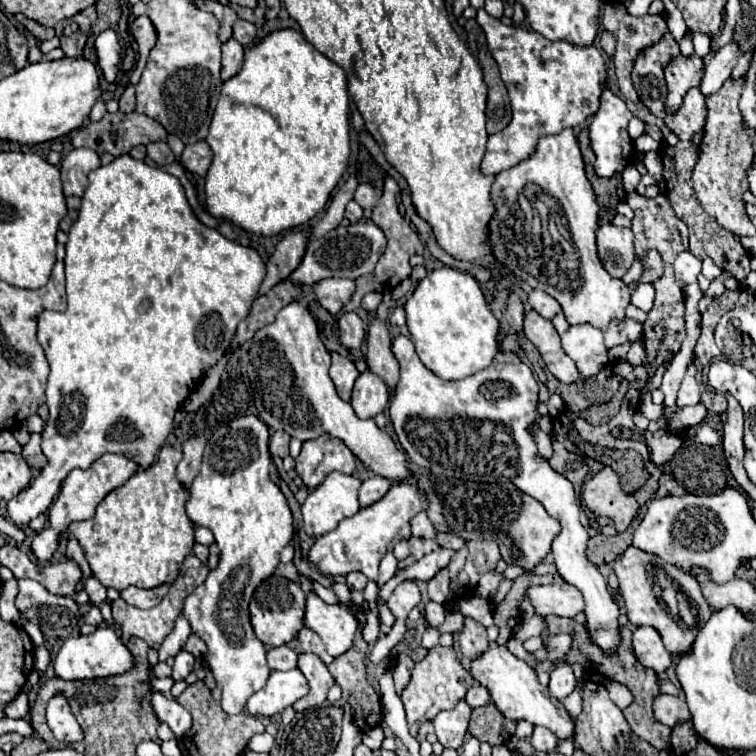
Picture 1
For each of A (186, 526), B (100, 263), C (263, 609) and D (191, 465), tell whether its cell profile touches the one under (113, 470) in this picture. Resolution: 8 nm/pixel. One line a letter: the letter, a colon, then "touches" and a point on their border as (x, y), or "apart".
A: touches (100, 502)
B: touches (88, 468)
C: apart
D: apart

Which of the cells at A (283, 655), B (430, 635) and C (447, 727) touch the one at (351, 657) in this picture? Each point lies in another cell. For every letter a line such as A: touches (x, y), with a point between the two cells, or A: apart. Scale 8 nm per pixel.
A: apart
B: apart
C: apart

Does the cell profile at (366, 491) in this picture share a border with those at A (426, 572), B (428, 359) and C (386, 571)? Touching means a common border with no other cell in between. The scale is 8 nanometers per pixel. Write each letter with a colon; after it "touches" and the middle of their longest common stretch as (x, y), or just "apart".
A: apart
B: apart
C: apart

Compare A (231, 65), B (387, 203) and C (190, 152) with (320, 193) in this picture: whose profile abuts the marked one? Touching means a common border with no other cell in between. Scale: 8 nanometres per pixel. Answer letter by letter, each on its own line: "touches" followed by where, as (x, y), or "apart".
A: touches (240, 67)
B: apart
C: touches (211, 156)

